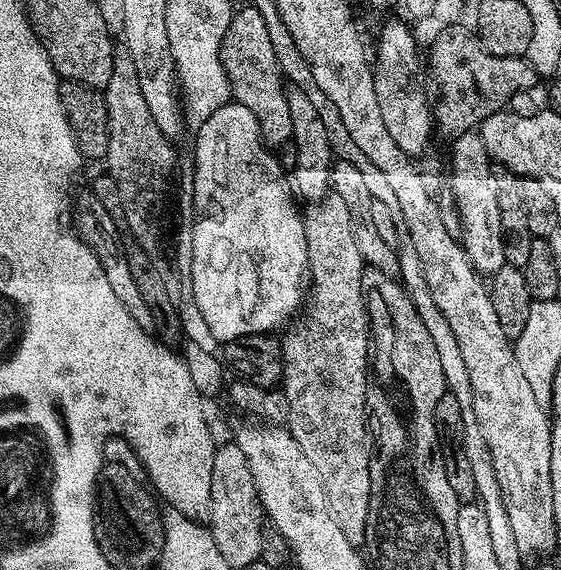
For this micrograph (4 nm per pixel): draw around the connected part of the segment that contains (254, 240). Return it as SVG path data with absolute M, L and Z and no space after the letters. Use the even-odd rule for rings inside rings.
M231 100L216 109L193 137L194 231L191 278L196 305L220 344L253 334L270 334L278 332L274 331L278 329L281 331L303 305L310 272L306 223L303 211L298 211L299 203L291 179L287 171L282 169L271 147L263 142L260 124L256 116L244 108L244 104Z

